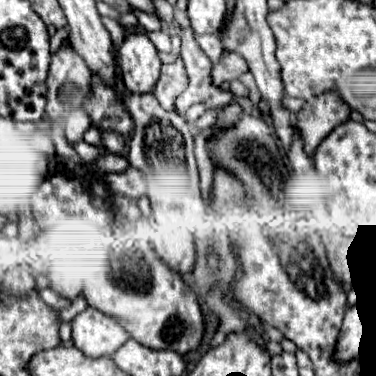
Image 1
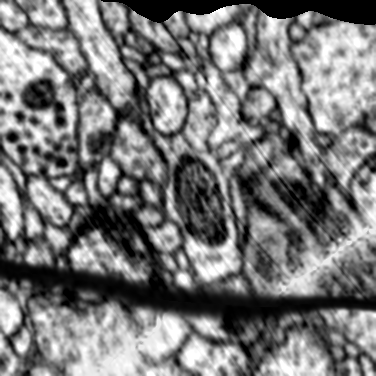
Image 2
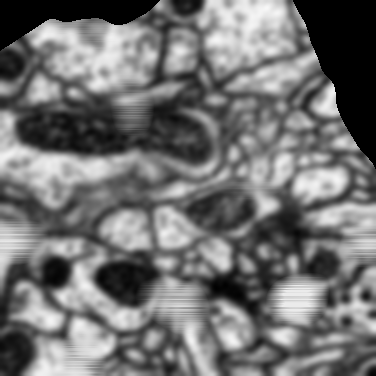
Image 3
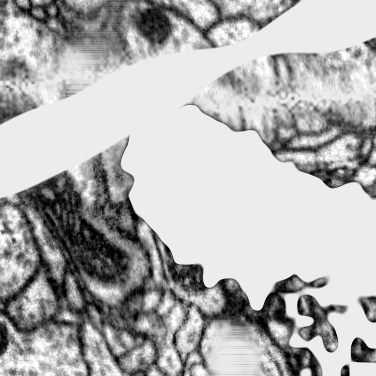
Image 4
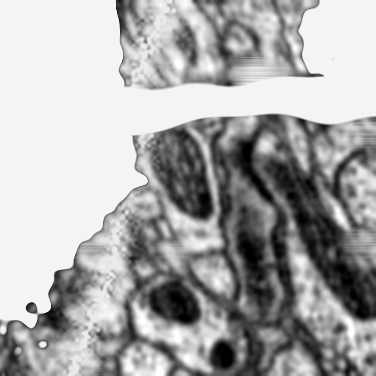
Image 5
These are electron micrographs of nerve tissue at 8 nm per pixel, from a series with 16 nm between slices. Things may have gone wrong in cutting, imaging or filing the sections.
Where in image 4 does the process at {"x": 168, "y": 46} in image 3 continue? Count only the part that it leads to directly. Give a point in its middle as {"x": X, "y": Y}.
{"x": 36, "y": 302}

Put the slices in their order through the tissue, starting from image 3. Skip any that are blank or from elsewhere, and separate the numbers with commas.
3, 4, 1, 2, 5

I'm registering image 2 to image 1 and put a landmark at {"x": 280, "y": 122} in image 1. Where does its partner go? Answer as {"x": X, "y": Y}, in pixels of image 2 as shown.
{"x": 311, "y": 158}

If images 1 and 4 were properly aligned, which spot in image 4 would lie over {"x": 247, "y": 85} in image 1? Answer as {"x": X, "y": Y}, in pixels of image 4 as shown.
{"x": 116, "y": 341}

